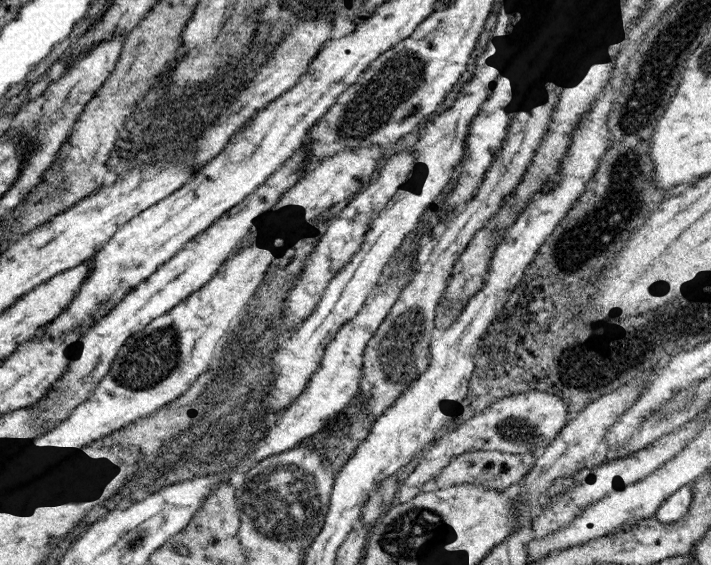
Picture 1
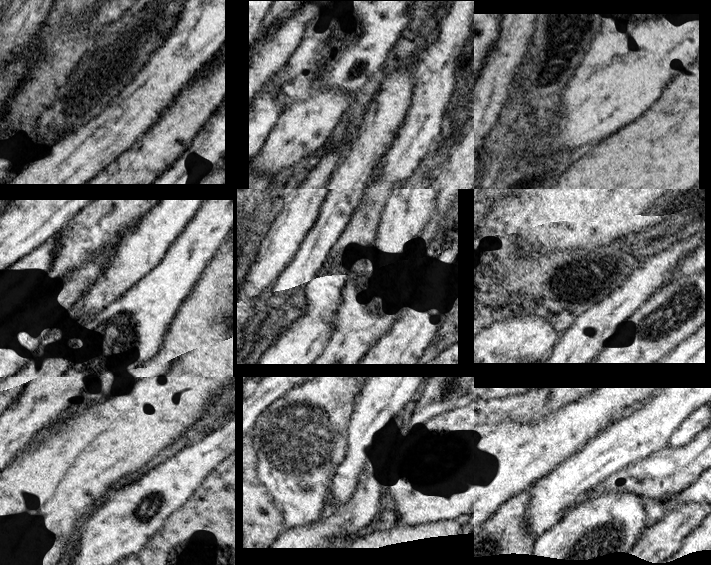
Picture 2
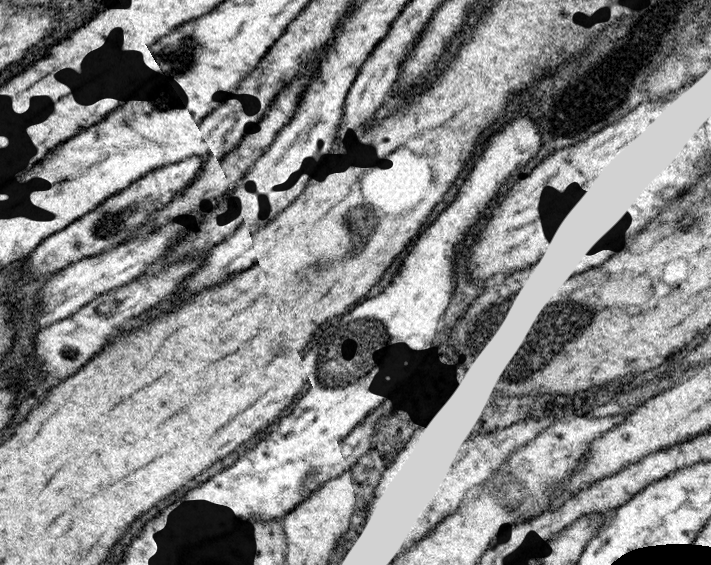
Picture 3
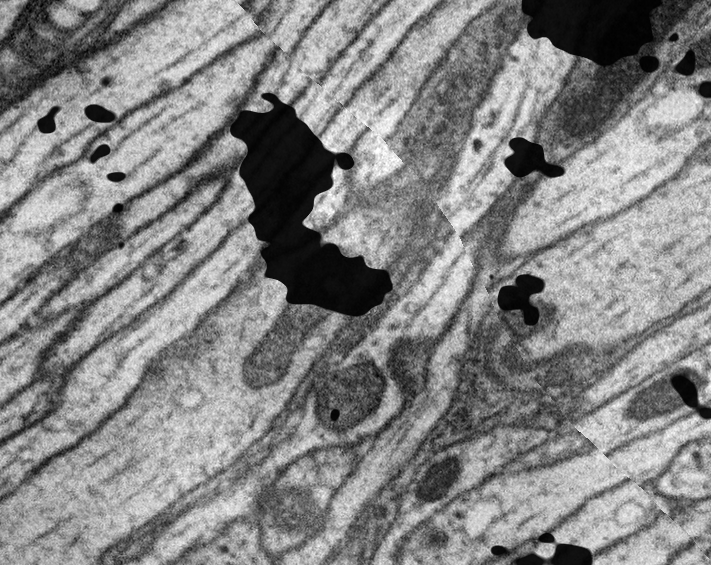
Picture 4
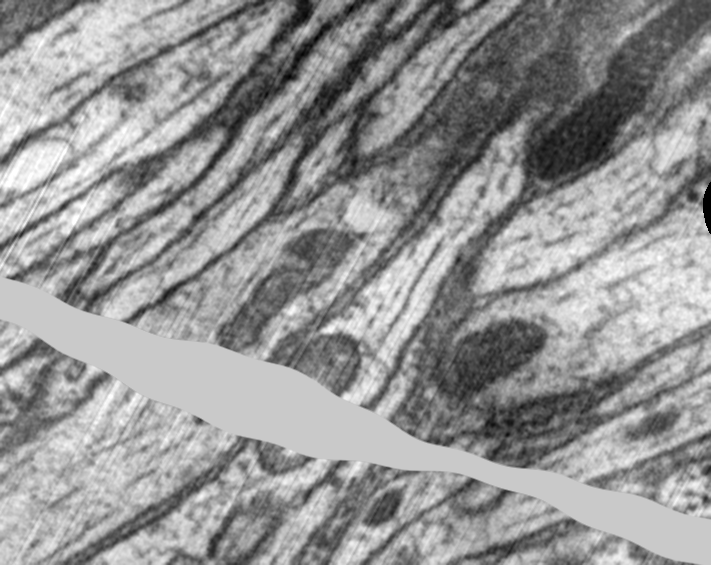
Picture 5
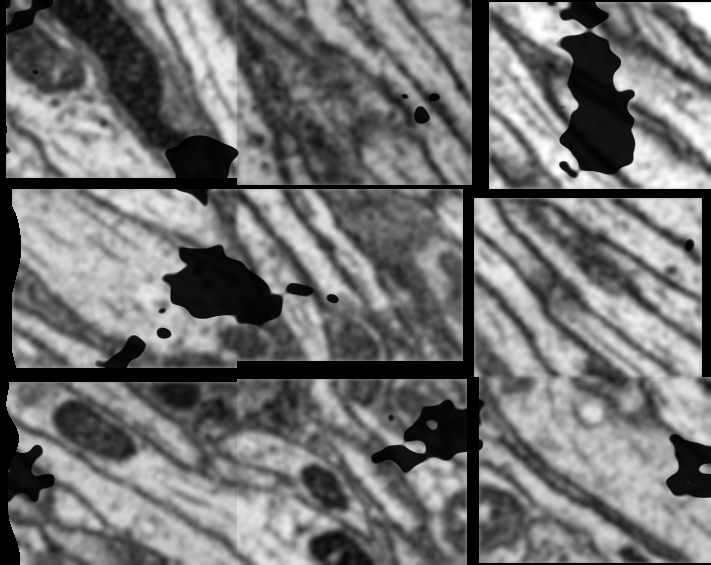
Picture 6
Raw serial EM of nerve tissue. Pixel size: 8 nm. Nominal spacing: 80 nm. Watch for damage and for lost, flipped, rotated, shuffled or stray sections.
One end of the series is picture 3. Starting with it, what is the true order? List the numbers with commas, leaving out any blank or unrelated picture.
3, 5, 4, 6, 2, 1

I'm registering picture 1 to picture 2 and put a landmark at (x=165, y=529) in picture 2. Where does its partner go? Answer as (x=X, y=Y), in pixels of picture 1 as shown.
(x=151, y=562)

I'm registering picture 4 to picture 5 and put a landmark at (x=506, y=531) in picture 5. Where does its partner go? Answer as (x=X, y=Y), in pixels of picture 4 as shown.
(x=554, y=505)

